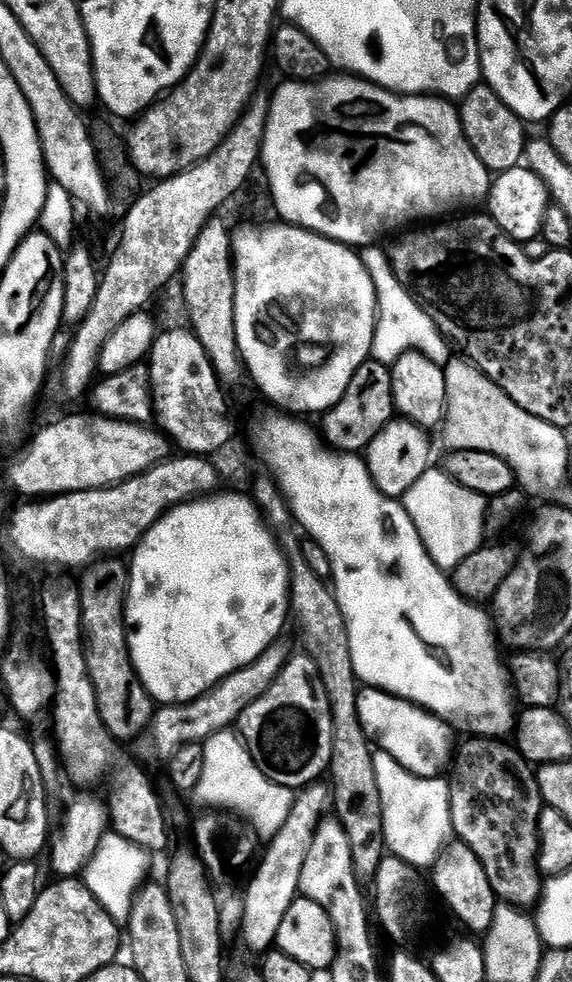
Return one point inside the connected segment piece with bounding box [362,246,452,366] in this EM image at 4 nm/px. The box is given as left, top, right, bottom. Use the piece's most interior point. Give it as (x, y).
(402, 325)

